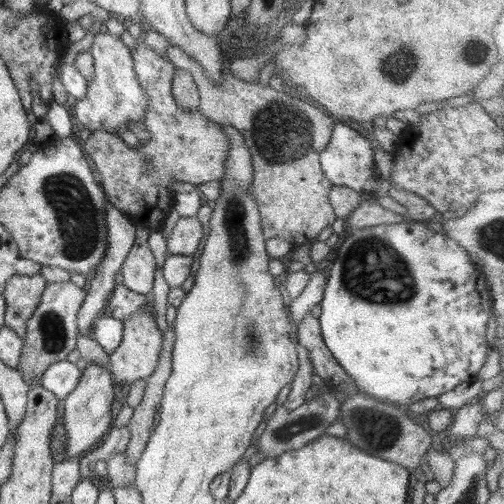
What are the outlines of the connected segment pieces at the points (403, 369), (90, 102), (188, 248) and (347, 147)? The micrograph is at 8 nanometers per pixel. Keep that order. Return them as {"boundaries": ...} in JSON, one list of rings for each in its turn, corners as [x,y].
{"boundaries":[[[[407,219],[399,224],[388,224],[358,229],[352,227],[350,235],[345,238],[344,243],[338,248],[336,260],[328,264],[329,274],[327,283],[320,301],[321,312],[318,316],[322,338],[333,354],[338,364],[353,378],[354,384],[359,392],[371,395],[378,400],[390,404],[409,405],[424,398],[434,398],[448,392],[460,382],[470,382],[477,378],[478,371],[483,370],[488,354],[489,344],[492,340],[488,333],[488,321],[490,312],[493,312],[492,289],[487,284],[487,277],[478,268],[477,264],[470,261],[470,254],[437,227],[426,228],[420,221]]],[[[99,32],[94,36],[90,48],[93,56],[94,75],[87,84],[86,97],[76,100],[74,116],[80,124],[92,131],[106,130],[110,134],[118,135],[130,124],[140,124],[148,112],[150,99],[142,89],[133,67],[131,51],[122,43],[120,36],[108,32]]],[[[181,217],[170,231],[167,250],[170,255],[194,256],[202,247],[203,228],[197,217]]],[[[336,122],[330,142],[320,154],[321,169],[330,185],[344,185],[356,192],[370,194],[375,180],[379,178],[379,174],[376,173],[374,151],[370,143],[371,141],[366,140],[360,132]]]]}

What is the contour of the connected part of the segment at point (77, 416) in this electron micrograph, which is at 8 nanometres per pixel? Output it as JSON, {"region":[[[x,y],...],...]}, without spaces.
{"region":[[[90,362],[89,366],[82,371],[82,378],[76,388],[63,399],[66,459],[79,458],[84,455],[112,428],[110,422],[114,388],[109,370]]]}

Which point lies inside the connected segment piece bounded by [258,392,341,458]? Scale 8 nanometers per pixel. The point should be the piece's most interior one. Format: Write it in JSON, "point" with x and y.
{"point":[288,430]}

